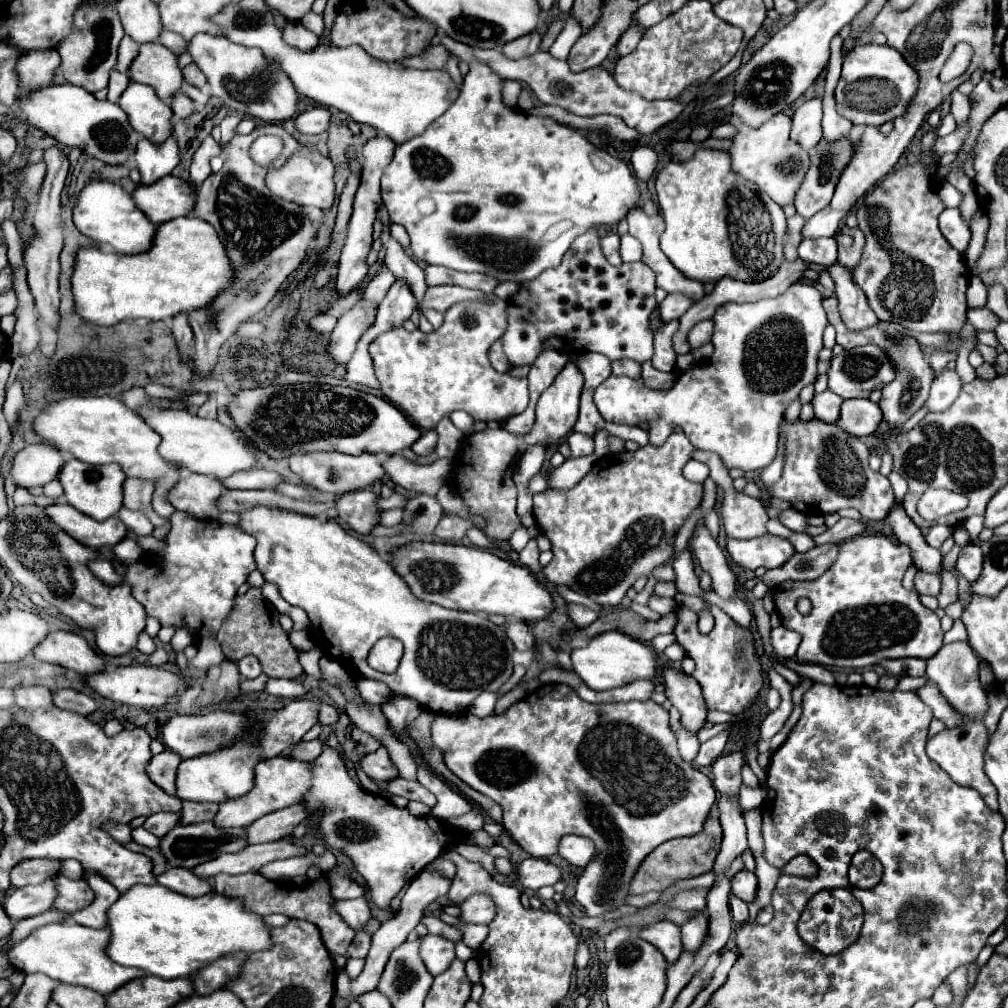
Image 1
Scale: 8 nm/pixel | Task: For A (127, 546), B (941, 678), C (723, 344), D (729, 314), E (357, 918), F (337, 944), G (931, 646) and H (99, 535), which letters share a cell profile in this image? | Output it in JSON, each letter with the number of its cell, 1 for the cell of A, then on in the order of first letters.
{"A":1,"B":2,"C":3,"D":3,"E":4,"F":5,"G":6,"H":7}

